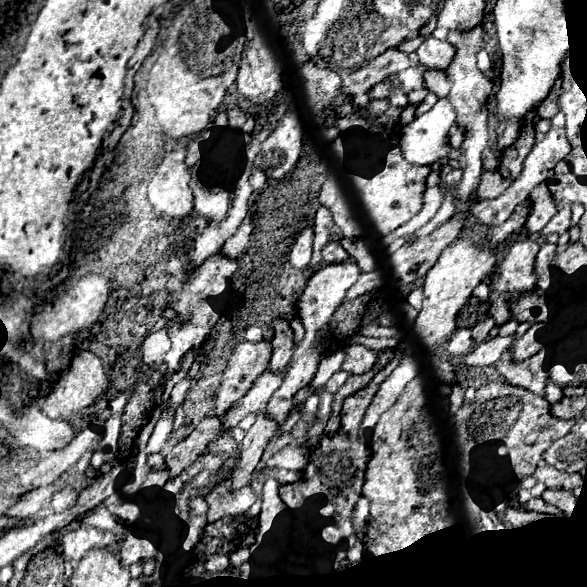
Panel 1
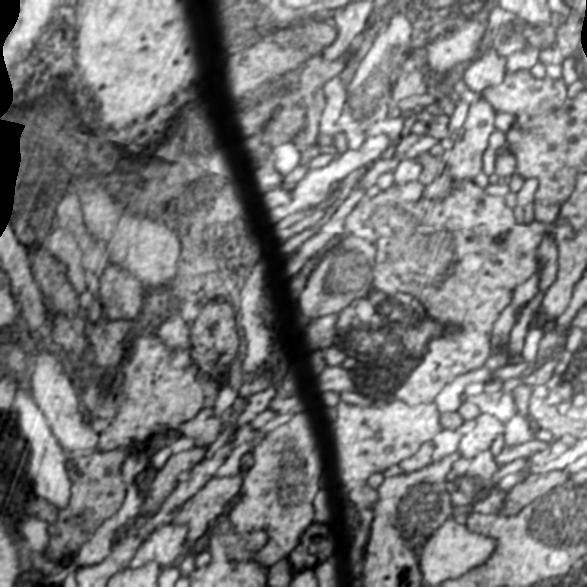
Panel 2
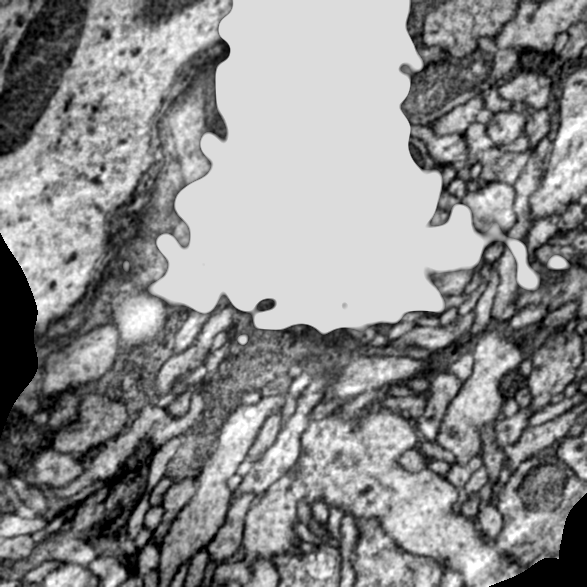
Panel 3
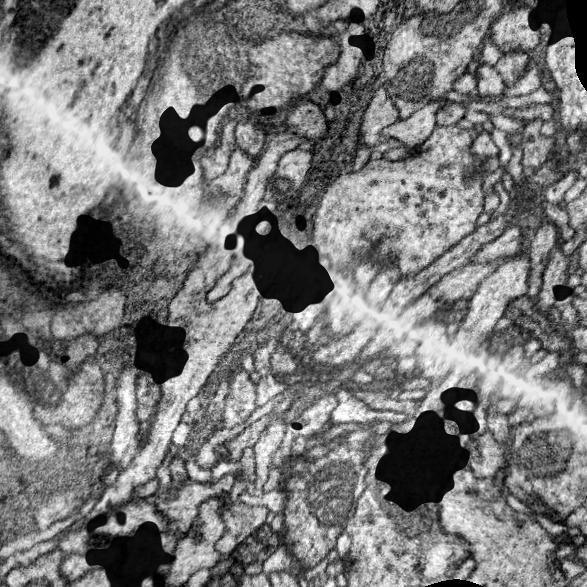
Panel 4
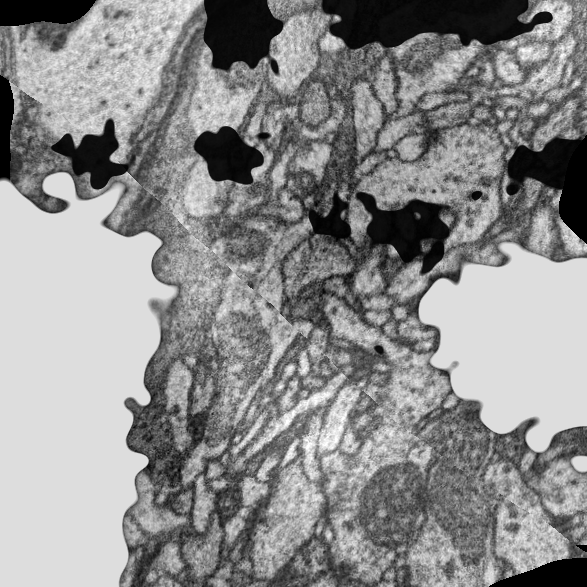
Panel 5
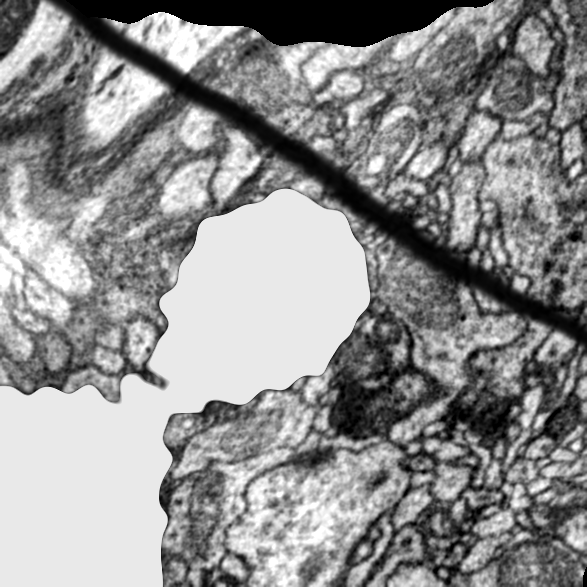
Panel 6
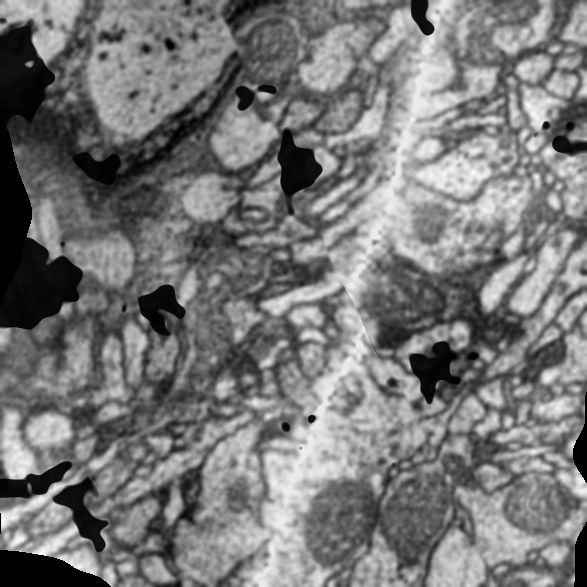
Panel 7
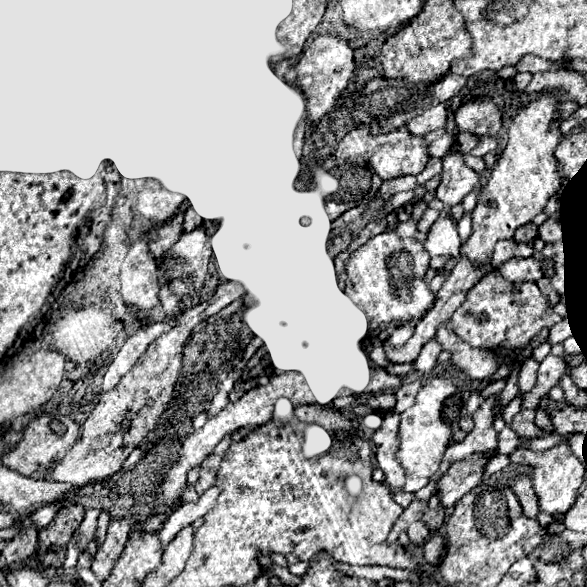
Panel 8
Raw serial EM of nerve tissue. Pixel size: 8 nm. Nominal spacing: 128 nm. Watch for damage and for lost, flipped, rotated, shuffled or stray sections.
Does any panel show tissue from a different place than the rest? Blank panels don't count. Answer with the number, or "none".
none

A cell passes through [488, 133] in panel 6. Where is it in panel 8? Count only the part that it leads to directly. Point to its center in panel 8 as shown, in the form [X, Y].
[458, 180]

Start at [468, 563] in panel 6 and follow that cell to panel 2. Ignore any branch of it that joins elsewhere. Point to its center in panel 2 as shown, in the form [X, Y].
[535, 486]

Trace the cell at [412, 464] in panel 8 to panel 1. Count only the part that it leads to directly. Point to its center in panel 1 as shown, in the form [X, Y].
[462, 267]

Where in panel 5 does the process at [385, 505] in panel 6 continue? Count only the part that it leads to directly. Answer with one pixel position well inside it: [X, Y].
[375, 495]

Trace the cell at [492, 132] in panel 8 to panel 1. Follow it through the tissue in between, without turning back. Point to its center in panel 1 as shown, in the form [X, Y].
[464, 11]

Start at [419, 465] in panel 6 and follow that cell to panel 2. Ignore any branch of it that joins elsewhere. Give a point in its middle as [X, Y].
[450, 421]

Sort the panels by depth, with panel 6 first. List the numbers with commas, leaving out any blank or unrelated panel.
6, 2, 7, 5, 4, 1, 3, 8

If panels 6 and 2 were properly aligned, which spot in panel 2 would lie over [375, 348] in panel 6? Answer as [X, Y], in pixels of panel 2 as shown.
[381, 321]

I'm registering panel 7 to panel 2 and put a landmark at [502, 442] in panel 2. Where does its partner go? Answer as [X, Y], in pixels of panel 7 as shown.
[479, 423]

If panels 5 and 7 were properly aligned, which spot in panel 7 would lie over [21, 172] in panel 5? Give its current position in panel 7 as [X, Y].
[21, 131]

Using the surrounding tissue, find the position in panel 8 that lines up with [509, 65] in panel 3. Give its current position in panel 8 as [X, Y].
[461, 87]

